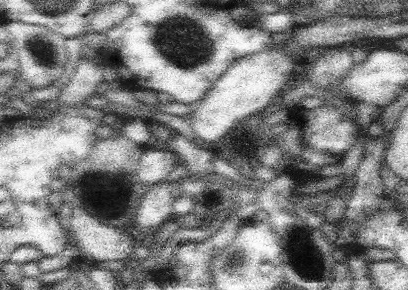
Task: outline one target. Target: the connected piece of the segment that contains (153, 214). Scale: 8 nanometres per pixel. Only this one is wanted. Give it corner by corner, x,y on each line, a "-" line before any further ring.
166,180
153,185
141,199
135,215
136,226
148,230
148,228
160,228
172,220
175,198
170,192
171,185

